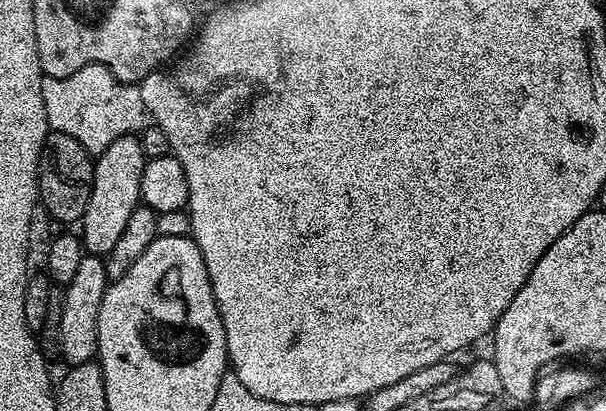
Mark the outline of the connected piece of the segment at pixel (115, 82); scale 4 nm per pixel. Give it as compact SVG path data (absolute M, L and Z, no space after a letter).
M87 64L68 76L47 77L44 80L44 113L48 116L49 129L65 132L92 154L103 152L119 136L135 133L146 124L146 109L139 87L118 79L111 68L103 64Z

